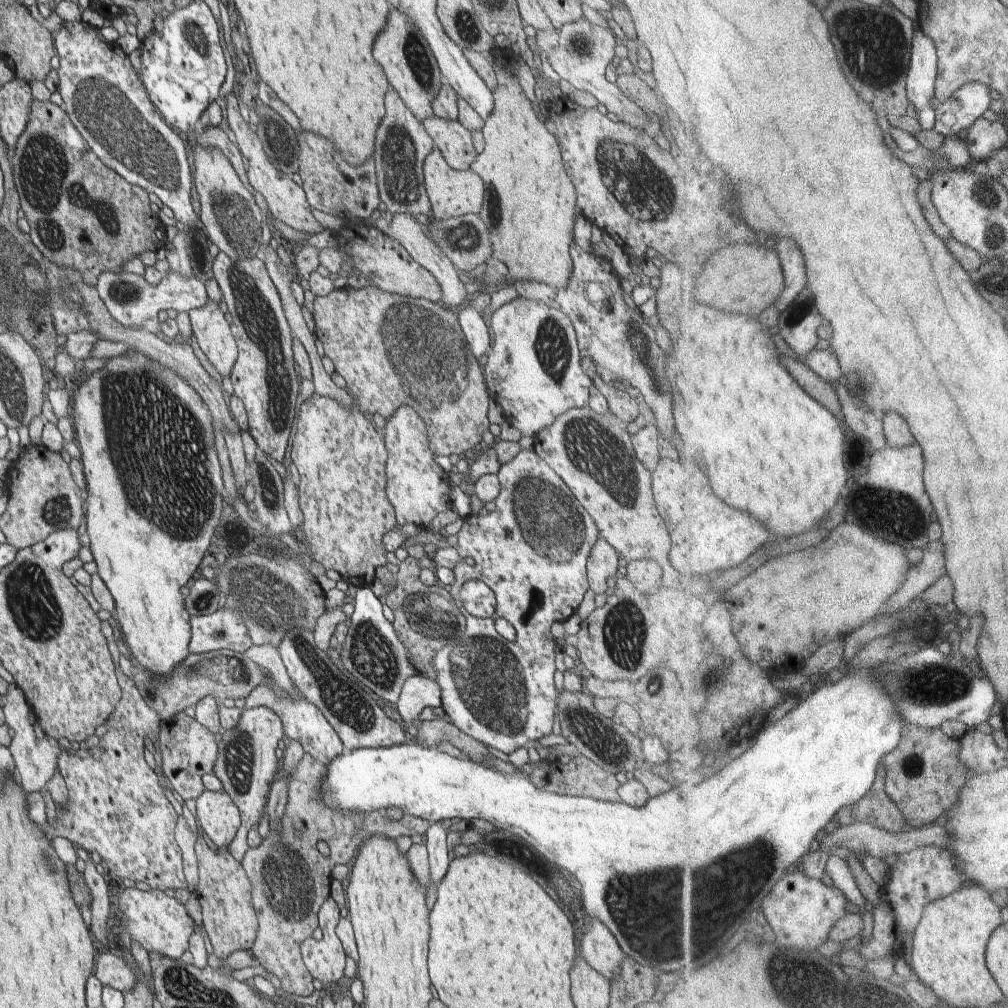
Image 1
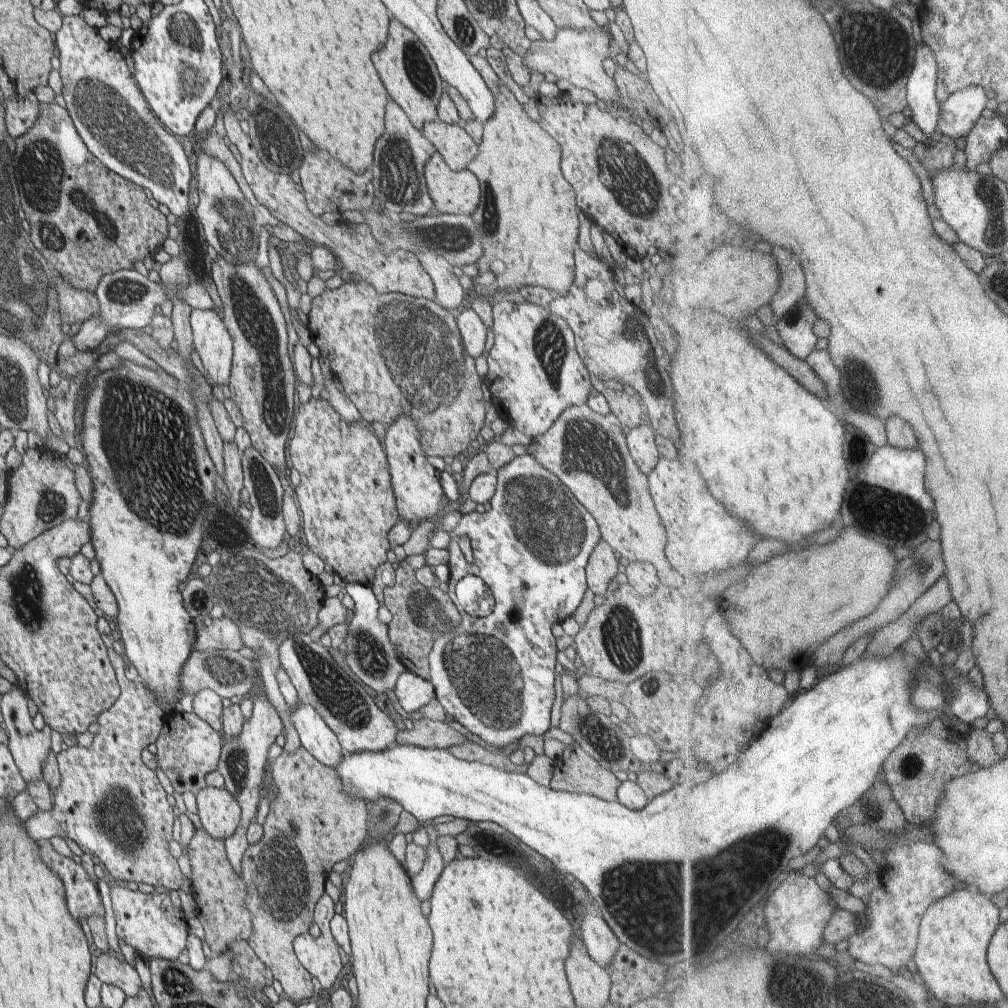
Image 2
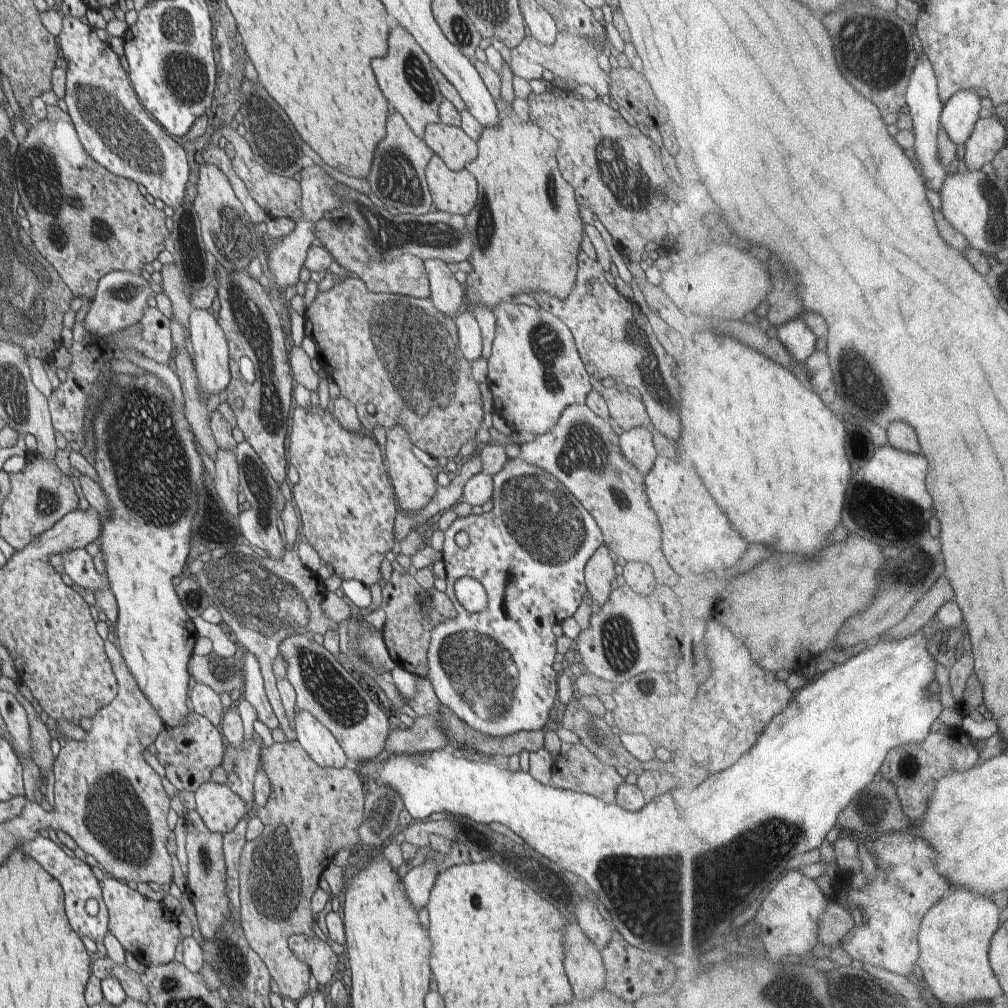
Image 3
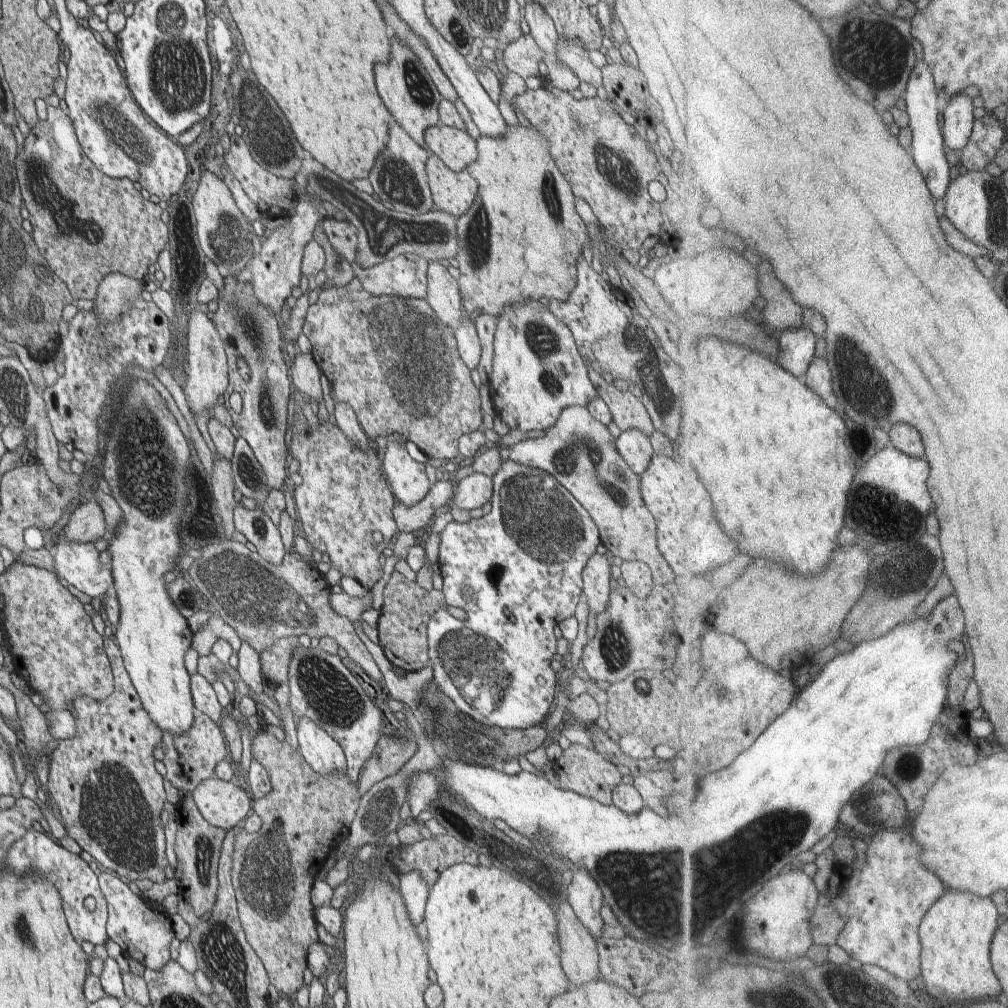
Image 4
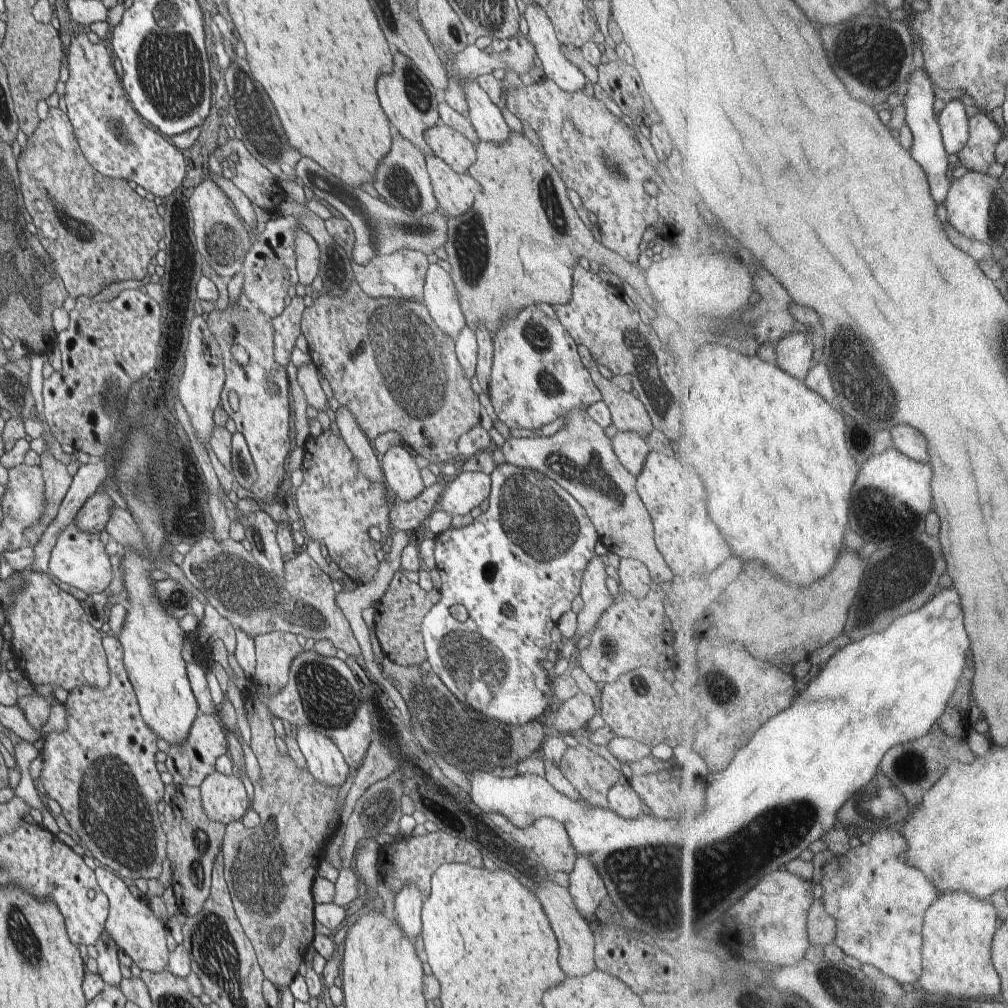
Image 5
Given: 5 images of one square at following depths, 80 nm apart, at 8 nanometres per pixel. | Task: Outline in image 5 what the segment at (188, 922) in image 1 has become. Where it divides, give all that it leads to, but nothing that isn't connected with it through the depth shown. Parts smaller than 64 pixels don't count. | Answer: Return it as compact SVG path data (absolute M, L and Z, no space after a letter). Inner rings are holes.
M100 865L100 868L94 872L100 888L109 900L109 915L105 922L105 931L111 939L142 971L159 973L168 968L171 952L166 945L166 936L170 934L166 923L152 913L145 898L135 898L128 889L128 882L121 879L108 866Z

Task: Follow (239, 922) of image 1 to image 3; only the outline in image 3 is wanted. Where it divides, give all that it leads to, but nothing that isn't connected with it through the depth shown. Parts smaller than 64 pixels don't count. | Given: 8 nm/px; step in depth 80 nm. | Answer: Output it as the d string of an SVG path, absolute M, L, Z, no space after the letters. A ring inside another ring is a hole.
M180 810L185 816L187 826L186 850L188 857L188 884L185 892L195 906L197 920L199 922L198 926L203 938L213 941L219 929L223 926L223 920L226 919L231 912L231 904L229 896L227 895L227 866L225 865L225 856L223 853L223 835L210 832L208 827L204 824L204 821L200 818L197 810L189 811L189 816L186 810Z

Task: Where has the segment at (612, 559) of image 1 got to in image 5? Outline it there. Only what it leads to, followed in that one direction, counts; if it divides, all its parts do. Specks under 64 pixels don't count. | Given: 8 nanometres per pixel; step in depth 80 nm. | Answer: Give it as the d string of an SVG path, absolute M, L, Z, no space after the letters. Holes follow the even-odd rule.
M594 555L586 565L585 571L583 572L583 579L581 582L581 591L580 595L582 597L582 600L584 601L584 607L582 608L582 611L576 615L576 634L569 639L569 641L564 645L564 647L561 649L560 652L553 657L560 657L560 658L566 658L566 660L569 660L571 657L571 654L575 650L575 641L573 640L576 635L581 635L581 637L586 634L586 632L592 630L592 628L595 628L596 622L598 622L598 619L600 616L602 616L602 613L612 604L612 594L608 591L608 588L606 587L606 578L608 577L607 571L606 571L606 561L604 560L604 557L601 555Z

